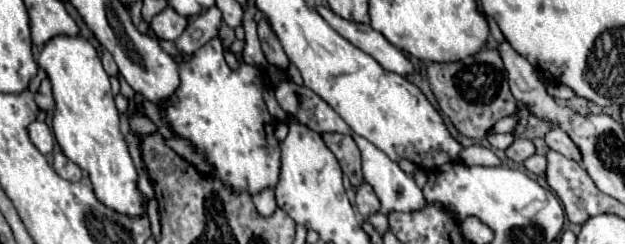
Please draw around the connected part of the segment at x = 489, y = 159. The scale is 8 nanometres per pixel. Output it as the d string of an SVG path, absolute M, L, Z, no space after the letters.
M472 145L460 151L460 161L464 165L500 165L500 159L486 147Z

